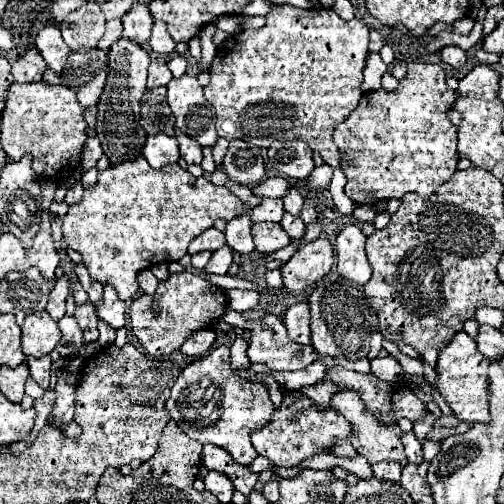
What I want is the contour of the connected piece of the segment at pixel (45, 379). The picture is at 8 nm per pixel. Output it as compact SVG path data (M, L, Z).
M44 355L44 357L40 357L40 359L28 357L26 363L28 363L28 367L30 367L32 379L34 379L42 389L48 389L48 383L50 383L50 367L52 367L50 355Z

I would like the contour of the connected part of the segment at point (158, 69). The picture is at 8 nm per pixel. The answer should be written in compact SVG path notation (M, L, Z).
M156 57L148 67L148 87L160 87L166 85L172 79L172 73L166 63L158 63L160 57Z

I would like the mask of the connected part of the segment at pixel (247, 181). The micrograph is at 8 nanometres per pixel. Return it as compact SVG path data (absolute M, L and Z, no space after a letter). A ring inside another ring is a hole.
M232 139L224 155L226 175L248 187L256 187L264 179L264 157L260 147L250 147L246 141Z

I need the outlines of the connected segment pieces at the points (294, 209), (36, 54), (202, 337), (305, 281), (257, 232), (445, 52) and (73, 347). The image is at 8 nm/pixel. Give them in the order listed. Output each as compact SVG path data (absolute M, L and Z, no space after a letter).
M298 189L288 191L288 195L284 195L284 207L286 207L286 211L288 211L290 215L300 217L300 213L302 213L302 205L304 205L304 197L300 195Z
M30 49L26 55L22 55L14 65L12 65L12 75L14 83L30 83L30 81L42 81L44 71L48 65L44 63L40 51Z
M200 329L200 331L196 331L196 335L186 339L186 343L180 347L180 351L188 357L202 357L210 351L210 347L214 345L214 339L216 339L214 329Z
M320 235L312 243L300 245L300 251L296 251L280 269L284 289L290 293L302 293L330 271L332 261L332 245L326 235Z
M256 223L252 227L256 251L262 255L270 255L290 243L290 237L280 227L280 223Z
M454 45L452 47L444 47L440 51L440 57L442 57L442 61L446 61L452 67L462 67L466 63L466 51L462 51L460 47L454 47Z
M64 315L64 317L58 321L58 327L60 327L60 331L62 331L62 339L60 339L60 343L56 345L56 349L60 351L62 357L74 357L74 355L78 353L78 349L82 349L82 345L84 345L82 329L78 327L76 317Z

